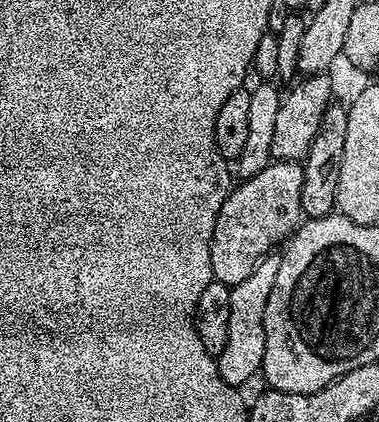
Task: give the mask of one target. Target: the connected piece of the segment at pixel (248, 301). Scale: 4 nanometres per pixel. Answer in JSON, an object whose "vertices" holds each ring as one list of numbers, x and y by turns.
{"vertices":[[272,252,265,255,257,264,257,268,241,284,231,287,229,296,229,340,225,340,225,348,217,356,219,375,225,384,236,388,243,385,251,377,258,375,263,369,265,356,265,304,269,300,269,292,273,292,273,280,277,280,279,254]]}

